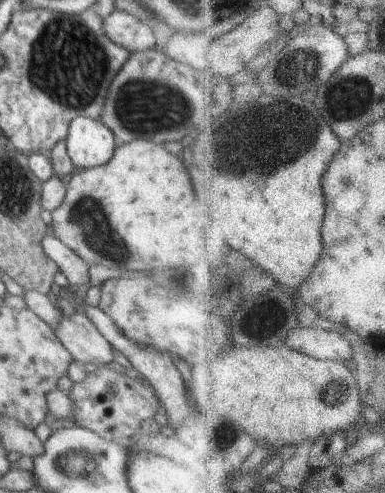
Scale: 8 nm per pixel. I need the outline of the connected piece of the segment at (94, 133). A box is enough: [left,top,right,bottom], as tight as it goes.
[65,117,117,170]

